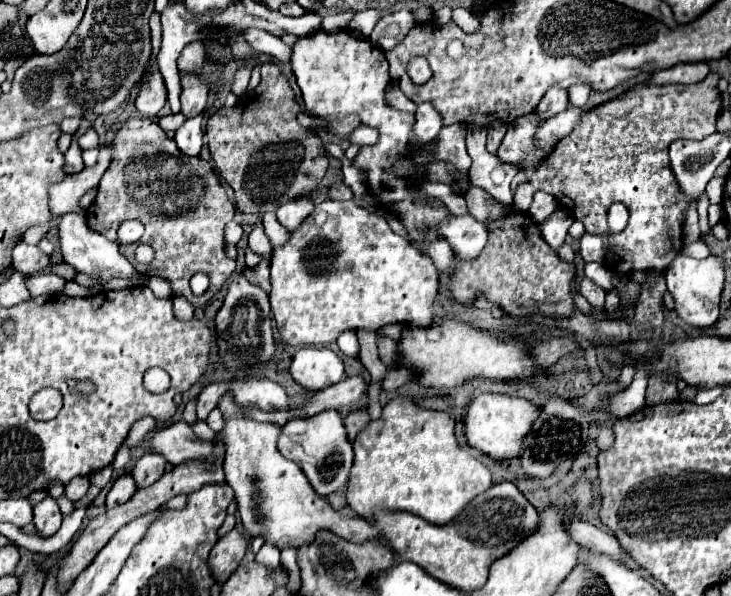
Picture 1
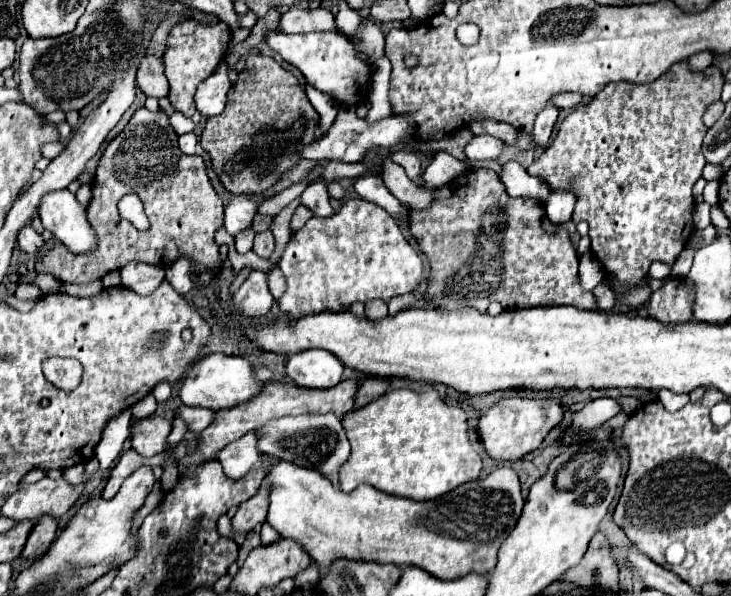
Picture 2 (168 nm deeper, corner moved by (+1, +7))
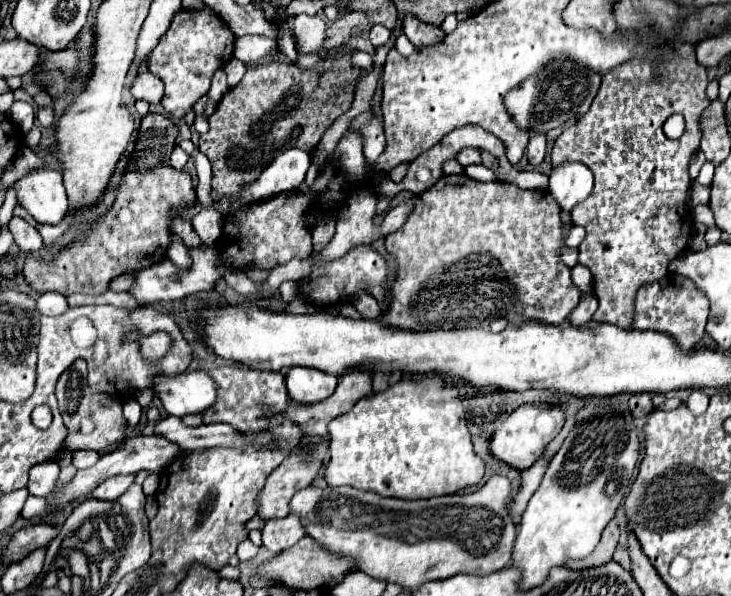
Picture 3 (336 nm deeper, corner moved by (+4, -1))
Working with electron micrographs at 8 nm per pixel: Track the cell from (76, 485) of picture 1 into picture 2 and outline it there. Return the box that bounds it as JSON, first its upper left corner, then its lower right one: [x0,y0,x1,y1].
[63,463,84,485]

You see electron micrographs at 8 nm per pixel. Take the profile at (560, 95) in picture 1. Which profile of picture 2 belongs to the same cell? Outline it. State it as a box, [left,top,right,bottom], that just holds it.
[533,105,559,147]

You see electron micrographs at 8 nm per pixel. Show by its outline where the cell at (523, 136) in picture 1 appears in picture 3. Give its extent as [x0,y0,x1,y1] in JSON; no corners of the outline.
[456,147,482,167]

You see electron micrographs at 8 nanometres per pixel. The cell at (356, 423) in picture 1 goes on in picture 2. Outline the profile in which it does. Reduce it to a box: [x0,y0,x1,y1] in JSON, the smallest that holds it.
[355,377,389,407]

